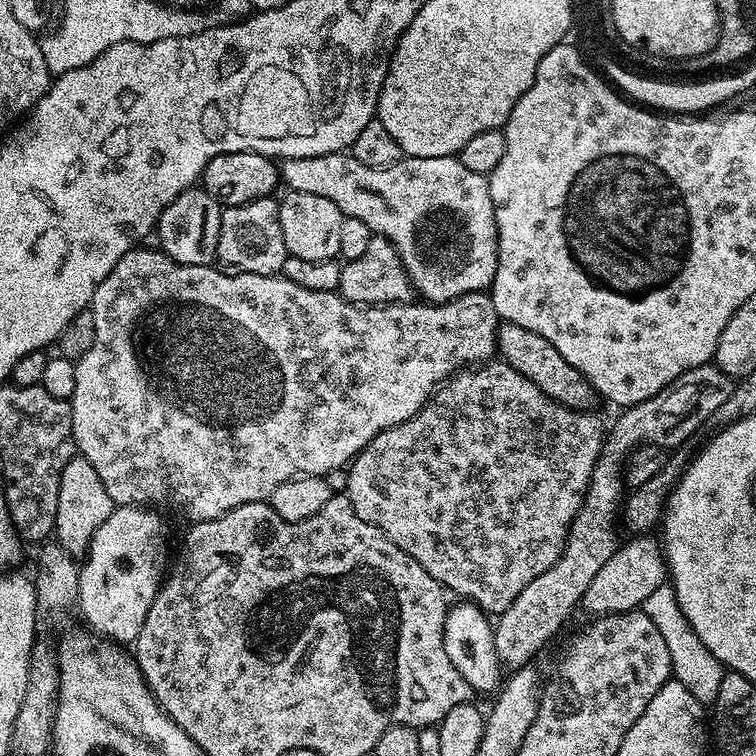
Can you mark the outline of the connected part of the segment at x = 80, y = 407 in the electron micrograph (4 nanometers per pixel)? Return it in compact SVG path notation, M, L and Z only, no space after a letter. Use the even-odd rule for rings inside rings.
M137 246L131 252L124 255L118 262L118 266L114 266L114 270L110 270L110 274L106 274L106 278L102 278L98 290L94 290L94 298L90 305L90 310L94 314L94 346L90 346L90 350L86 350L86 354L82 354L82 358L75 361L74 394L70 401L72 406L72 437L76 439L77 453L84 456L86 462L90 462L90 466L94 466L98 478L102 478L102 486L106 486L106 494L110 494L112 503L116 506L134 504L137 506L151 506L156 510L169 508L172 512L181 512L188 519L188 522L199 522L218 518L222 514L226 514L243 504L258 502L259 500L267 501L272 497L278 485L287 480L292 480L296 476L327 477L330 472L341 471L375 436L382 434L382 430L386 430L390 426L404 424L407 420L412 420L414 414L418 414L418 410L424 408L425 402L431 398L437 387L443 384L448 377L456 375L465 366L479 366L491 361L497 355L496 329L498 327L498 317L494 310L492 297L487 291L471 292L465 296L447 300L445 304L409 302L407 304L377 304L375 306L364 307L359 304L351 304L340 295L339 291L306 290L306 286L297 286L295 282L290 282L279 274L274 276L246 274L245 272L233 274L227 270L221 270L219 267L207 264L202 266L179 264L170 259L162 250L157 250L155 247L153 247L154 249L144 247L148 246Z

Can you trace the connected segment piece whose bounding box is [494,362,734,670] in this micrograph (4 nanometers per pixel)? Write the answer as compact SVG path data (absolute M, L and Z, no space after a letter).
M715 362L694 366L694 370L686 370L686 374L670 382L670 386L654 394L654 398L646 398L646 402L623 409L619 413L621 416L610 424L598 462L594 462L590 486L568 531L563 554L550 570L542 570L542 574L538 574L538 578L534 578L534 582L514 598L505 612L499 613L494 631L496 649L505 669L526 668L533 663L532 659L563 630L564 623L571 618L572 611L577 611L581 598L586 594L586 586L594 582L598 570L602 570L616 552L616 524L618 528L618 517L626 495L624 465L628 455L644 444L665 450L687 445L688 439L707 425L710 414L730 398L733 387L733 377L725 374Z

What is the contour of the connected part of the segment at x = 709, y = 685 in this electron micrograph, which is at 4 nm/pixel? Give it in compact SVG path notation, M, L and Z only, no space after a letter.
M666 582L658 586L658 590L654 590L650 598L646 598L642 610L650 618L650 622L658 626L662 639L666 641L672 659L672 676L675 680L682 682L682 686L686 686L686 690L690 690L690 694L694 694L694 698L698 698L700 704L715 705L718 698L718 686L722 686L726 669L718 662L718 658L714 658L714 654L710 654L710 650L706 650L706 646L702 646L702 638L698 638L690 622L686 622L671 583Z

